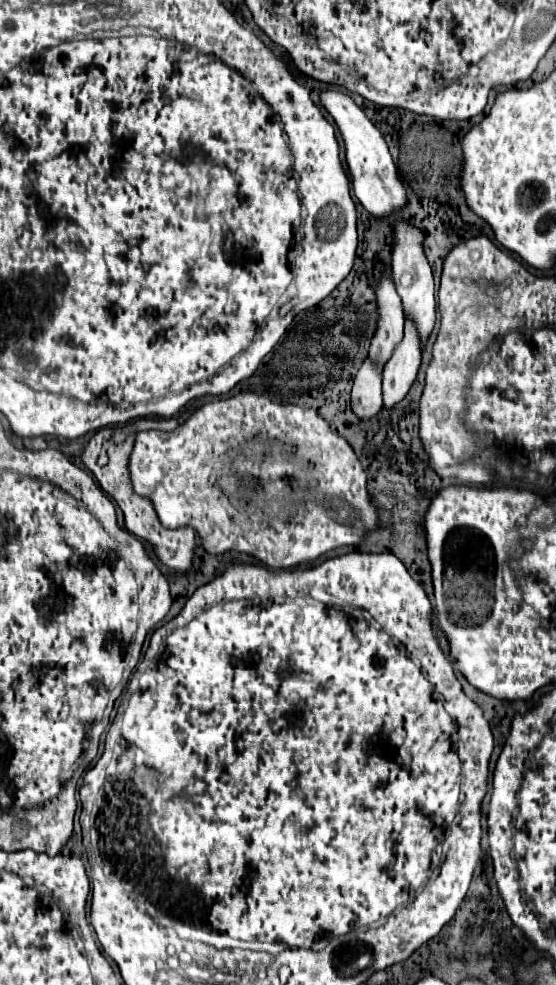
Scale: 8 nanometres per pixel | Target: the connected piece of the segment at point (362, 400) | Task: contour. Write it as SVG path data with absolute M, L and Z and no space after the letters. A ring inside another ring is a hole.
M367 359L353 383L351 409L359 419L371 419L381 411L381 407L381 371Z

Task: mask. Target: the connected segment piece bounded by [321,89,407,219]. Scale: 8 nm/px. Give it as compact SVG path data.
M335 89L323 91L321 103L333 115L333 119L335 119L335 123L343 135L347 165L349 165L349 173L353 179L353 191L355 191L357 199L361 201L361 205L375 219L385 219L393 211L403 209L407 205L407 191L399 179L397 167L391 159L391 153L387 149L387 143L385 143L381 131L367 119L367 115L343 91L335 91Z

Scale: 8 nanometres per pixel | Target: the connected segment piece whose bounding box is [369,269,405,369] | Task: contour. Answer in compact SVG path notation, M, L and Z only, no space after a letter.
M385 269L381 275L381 283L377 287L377 301L379 301L379 323L377 333L371 341L369 359L375 359L375 365L381 369L393 355L397 343L403 339L403 323L405 323L401 299L395 291L395 283L389 269Z

